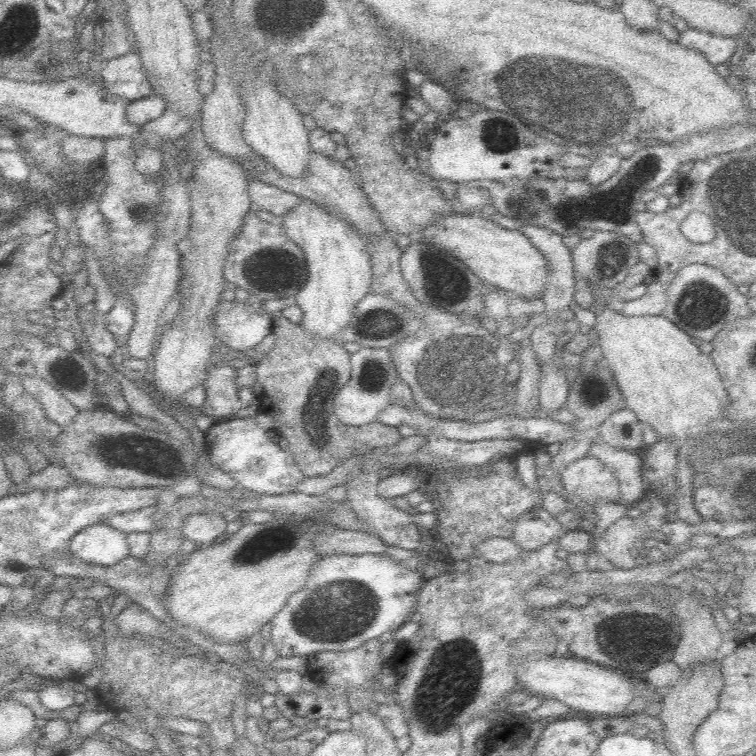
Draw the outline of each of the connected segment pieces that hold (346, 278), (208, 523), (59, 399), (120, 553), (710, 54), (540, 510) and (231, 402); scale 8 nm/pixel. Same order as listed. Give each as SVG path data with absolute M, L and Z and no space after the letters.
M302 200L295 208L289 209L281 220L284 220L282 228L286 230L286 236L290 236L290 240L302 248L306 264L308 264L308 280L295 298L296 304L303 312L302 320L299 323L312 336L325 338L326 340L333 339L350 322L356 304L366 294L372 292L371 256L367 249L369 237L358 231L356 227L352 227L346 219L328 213L324 207L308 200Z
M223 512L196 513L190 515L182 525L183 539L198 542L203 546L210 545L220 534L225 534L228 520L224 519Z
M39 374L20 376L27 396L34 397L46 413L47 418L66 427L74 420L79 410L60 394L60 391Z
M106 522L92 524L75 534L69 552L87 563L112 566L129 555L127 534Z
M693 28L681 33L678 41L683 47L702 52L708 62L716 66L716 70L721 70L722 64L729 62L736 47L739 47L736 37L716 36Z
M536 506L526 510L514 524L511 539L524 552L538 550L538 548L552 542L554 538L562 536L566 529L554 519L543 507Z
M226 361L218 362L208 369L204 385L206 387L205 401L199 411L214 418L226 418L243 413L247 406L238 397L238 386L234 383L236 369Z

